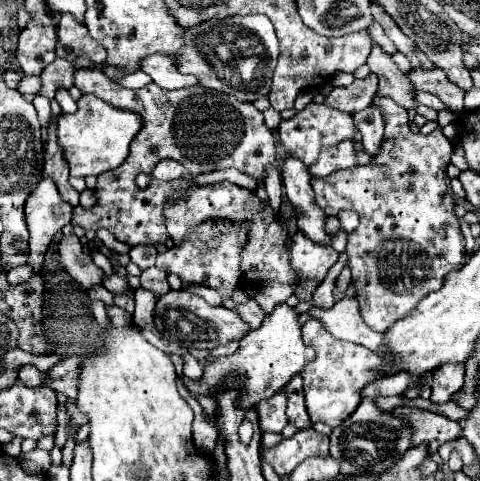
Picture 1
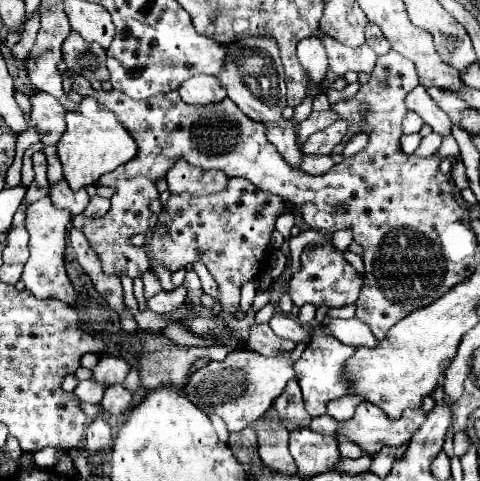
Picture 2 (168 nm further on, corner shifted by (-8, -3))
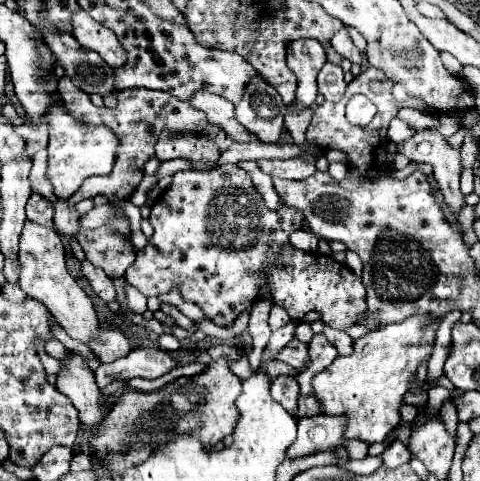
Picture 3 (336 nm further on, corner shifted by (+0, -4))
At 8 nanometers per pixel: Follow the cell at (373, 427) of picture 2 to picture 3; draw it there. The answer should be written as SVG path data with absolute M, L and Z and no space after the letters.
M346 415L302 417L296 423L298 437L288 447L288 457L306 457L320 451L332 451L346 443Z

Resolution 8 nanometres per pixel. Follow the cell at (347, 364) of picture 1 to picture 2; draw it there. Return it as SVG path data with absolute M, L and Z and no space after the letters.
M322 326L314 328L312 342L306 346L300 360L294 364L296 380L298 380L302 394L304 394L304 404L312 416L326 414L326 402L348 394L348 382L342 378L342 370L344 370L344 362L354 354L354 350L356 348L346 346L332 336L326 336L322 332Z

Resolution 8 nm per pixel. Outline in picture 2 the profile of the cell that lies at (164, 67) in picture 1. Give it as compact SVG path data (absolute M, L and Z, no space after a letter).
M194 76L184 88L178 88L178 92L180 98L192 106L222 102L226 98L224 86L214 76Z

